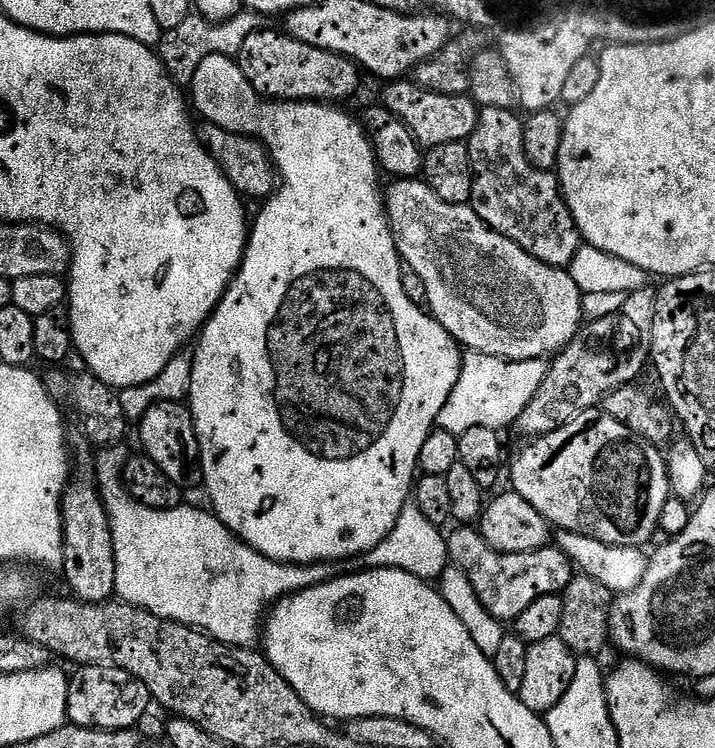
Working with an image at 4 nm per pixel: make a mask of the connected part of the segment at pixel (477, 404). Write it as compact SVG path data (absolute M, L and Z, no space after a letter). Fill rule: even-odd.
M465 351L460 361L460 377L450 398L446 398L446 406L442 406L438 414L436 428L458 437L466 430L474 430L474 426L497 430L508 427L511 429L522 410L526 410L526 406L530 406L530 402L538 394L549 367L549 361L544 358L503 360L500 356Z

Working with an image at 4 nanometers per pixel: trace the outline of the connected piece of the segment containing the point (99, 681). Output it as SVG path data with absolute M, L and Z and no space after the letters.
M80 666L68 681L68 720L78 728L100 728L104 732L135 729L136 723L148 712L153 698L148 688L121 668Z

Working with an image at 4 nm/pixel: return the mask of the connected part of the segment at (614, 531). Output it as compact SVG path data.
M595 407L580 412L574 422L528 442L517 454L516 461L513 464L511 461L511 487L557 529L589 536L603 544L639 548L657 534L663 507L670 497L666 456L660 452L663 451L659 447L630 434L628 425Z

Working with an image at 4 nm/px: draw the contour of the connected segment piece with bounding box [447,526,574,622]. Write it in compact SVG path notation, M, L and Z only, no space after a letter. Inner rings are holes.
M460 526L453 536L447 537L448 559L470 578L474 594L486 606L495 620L515 622L538 598L563 593L572 581L574 565L559 547L549 546L533 552L499 552L485 542L479 531L472 526Z

